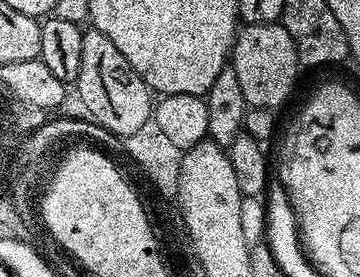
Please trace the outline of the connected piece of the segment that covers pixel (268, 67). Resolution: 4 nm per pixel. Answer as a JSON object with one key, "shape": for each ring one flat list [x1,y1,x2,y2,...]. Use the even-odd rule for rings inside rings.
{"shape":[[280,22,267,24,242,25,233,41,231,65,235,76,239,76,239,84,243,88,246,107,278,108,289,98,293,85,297,82,299,63,295,44]]}

